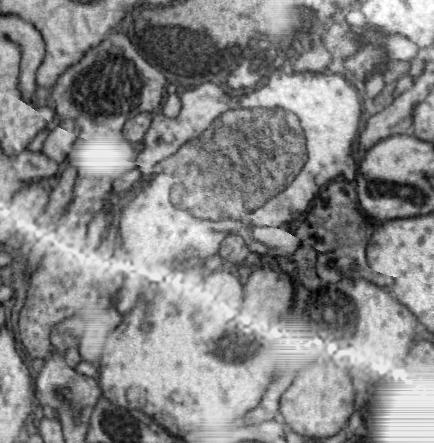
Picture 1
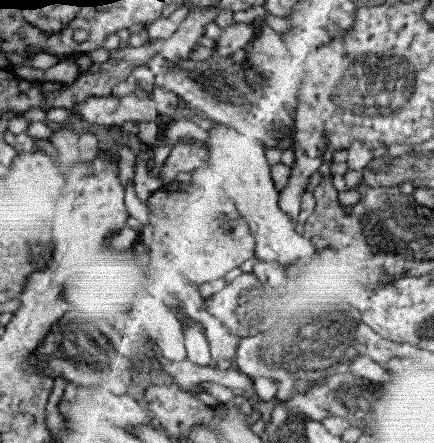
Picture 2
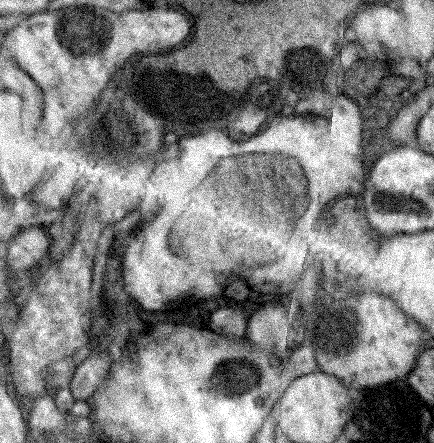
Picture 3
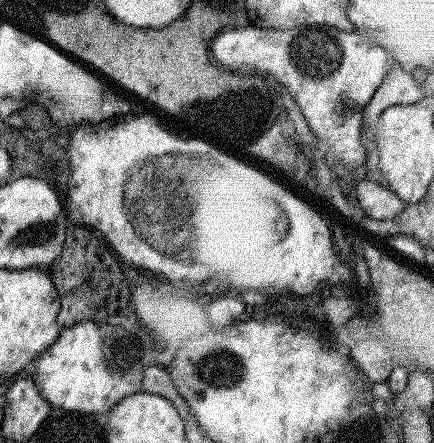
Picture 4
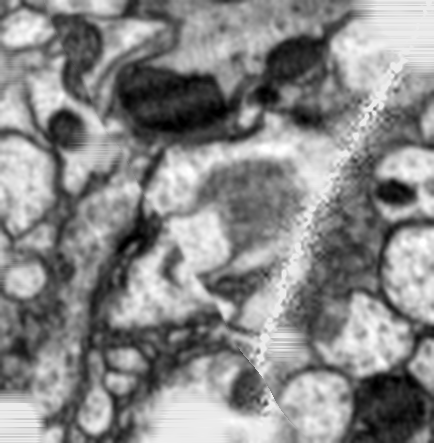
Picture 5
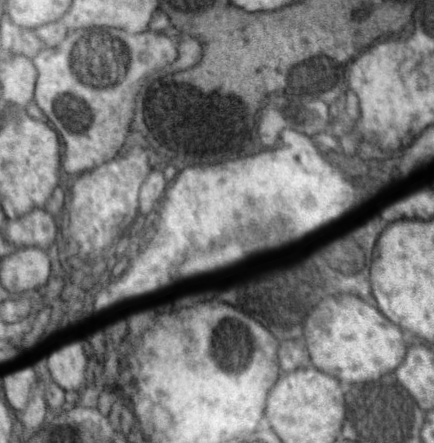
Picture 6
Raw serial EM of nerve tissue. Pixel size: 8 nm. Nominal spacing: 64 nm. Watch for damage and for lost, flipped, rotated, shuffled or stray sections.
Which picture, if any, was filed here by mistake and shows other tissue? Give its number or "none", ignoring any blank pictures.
2

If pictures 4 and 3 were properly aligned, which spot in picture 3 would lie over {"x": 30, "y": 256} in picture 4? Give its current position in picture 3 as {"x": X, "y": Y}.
{"x": 401, "y": 220}

